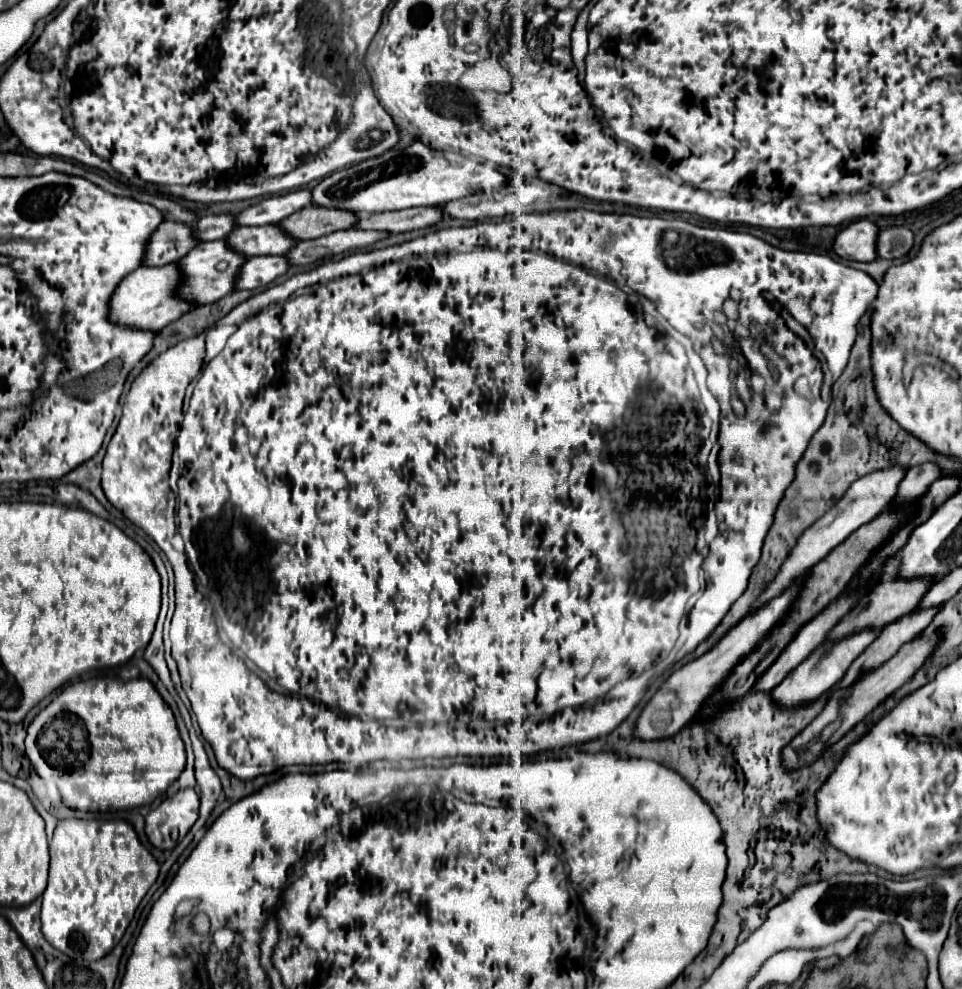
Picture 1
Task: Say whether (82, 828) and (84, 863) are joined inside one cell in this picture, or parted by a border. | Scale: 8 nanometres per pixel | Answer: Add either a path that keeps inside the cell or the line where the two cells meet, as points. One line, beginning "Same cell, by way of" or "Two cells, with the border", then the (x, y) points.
Same cell, by way of (86, 846)

